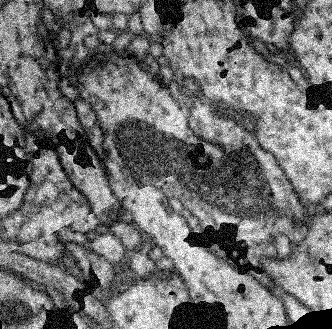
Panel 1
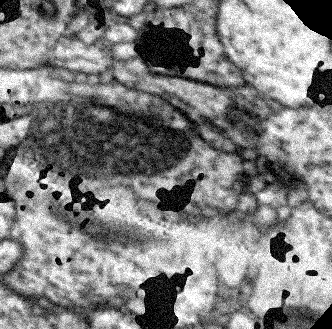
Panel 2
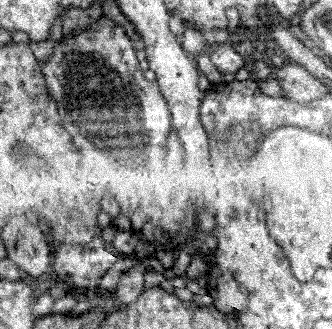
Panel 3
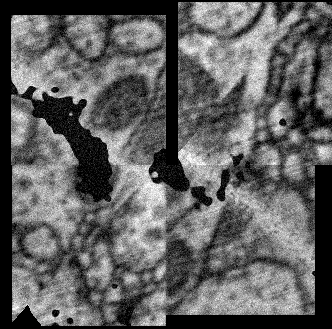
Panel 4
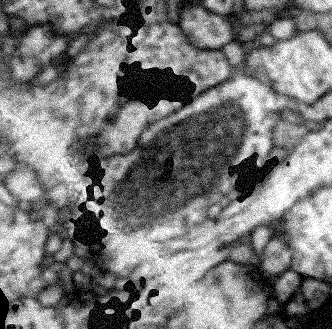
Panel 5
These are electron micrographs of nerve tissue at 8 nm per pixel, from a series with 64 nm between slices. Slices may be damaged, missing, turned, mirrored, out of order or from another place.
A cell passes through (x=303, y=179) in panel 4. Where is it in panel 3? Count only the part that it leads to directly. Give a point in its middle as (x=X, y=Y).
(x=226, y=59)

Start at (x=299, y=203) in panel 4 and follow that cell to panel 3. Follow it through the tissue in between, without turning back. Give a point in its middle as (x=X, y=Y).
(x=298, y=87)

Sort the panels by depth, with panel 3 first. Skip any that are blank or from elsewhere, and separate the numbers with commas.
3, 1, 5, 2, 4

